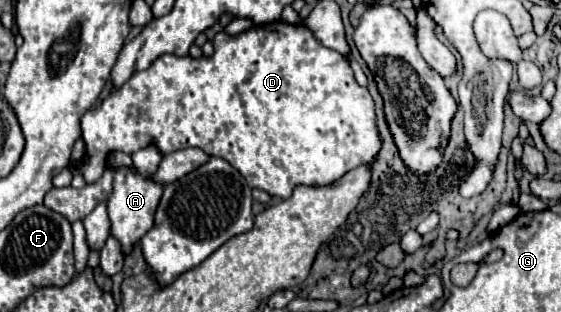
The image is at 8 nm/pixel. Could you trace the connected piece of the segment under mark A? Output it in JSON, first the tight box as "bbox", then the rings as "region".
{"bbox":[106,147,162,255],"region":[[[154,147],[140,149],[140,151],[132,153],[132,159],[134,159],[134,169],[116,169],[114,191],[106,201],[110,223],[112,223],[110,233],[112,233],[114,239],[118,239],[124,255],[128,255],[132,251],[132,247],[136,243],[140,243],[142,235],[152,229],[154,213],[156,213],[158,201],[160,201],[160,195],[162,195],[162,185],[156,185],[156,183],[148,181],[148,175],[152,175],[152,171],[156,171],[156,167],[162,159],[160,151],[156,151]]]}

